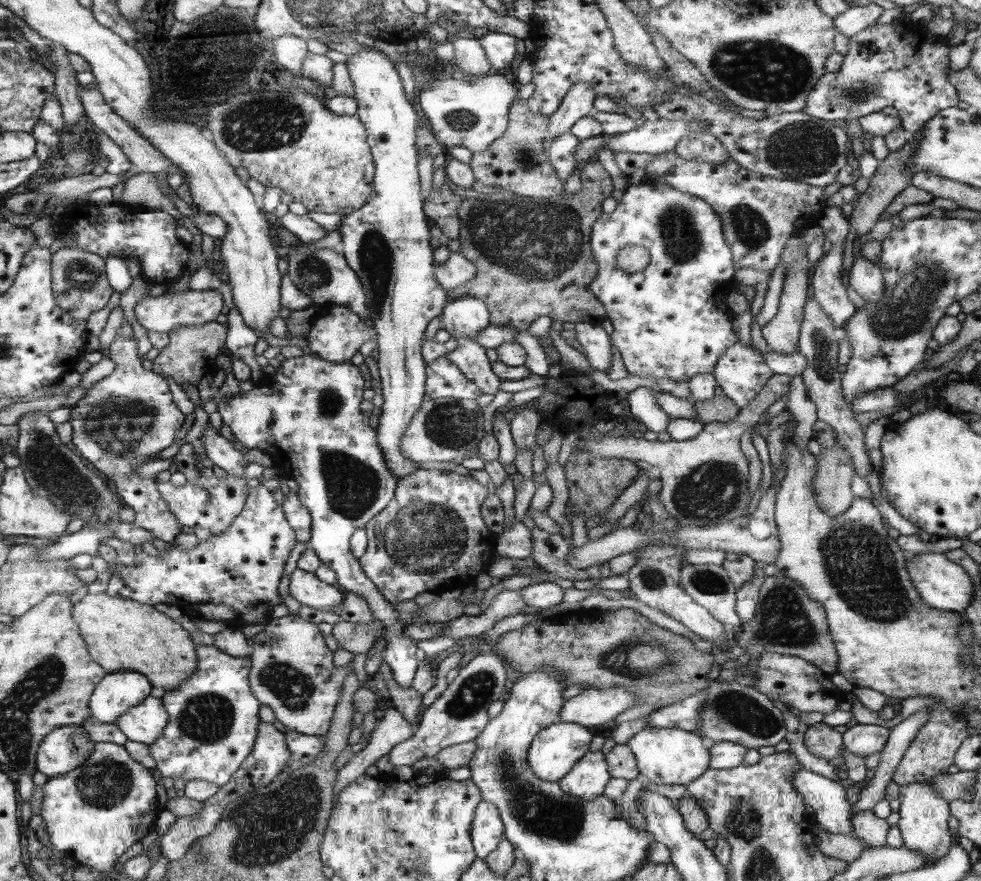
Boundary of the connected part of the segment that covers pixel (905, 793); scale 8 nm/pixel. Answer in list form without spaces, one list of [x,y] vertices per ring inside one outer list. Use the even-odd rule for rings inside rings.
[[[932,779],[904,785],[899,797],[900,807],[897,811],[899,814],[897,828],[901,831],[903,844],[906,848],[927,856],[927,862],[930,864],[945,856],[954,840],[948,828],[948,818],[950,818],[948,801],[937,794],[931,784]]]

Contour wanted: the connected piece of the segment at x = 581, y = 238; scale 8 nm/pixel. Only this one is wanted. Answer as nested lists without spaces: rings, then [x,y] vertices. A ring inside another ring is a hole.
[[[597,157],[580,165],[577,172],[582,183],[582,189],[578,193],[563,191],[558,196],[539,199],[517,197],[509,190],[507,193],[492,192],[483,198],[464,198],[458,207],[461,224],[458,240],[461,242],[461,253],[476,265],[477,275],[466,284],[449,290],[448,300],[465,296],[482,299],[490,308],[491,324],[507,326],[518,331],[526,330],[540,316],[547,316],[558,322],[594,324],[608,319],[607,310],[590,289],[590,284],[594,282],[599,269],[594,251],[591,250],[590,235],[598,217],[603,214],[602,202],[614,190],[613,182]],[[572,282],[580,288],[574,296],[564,298],[562,290]]]

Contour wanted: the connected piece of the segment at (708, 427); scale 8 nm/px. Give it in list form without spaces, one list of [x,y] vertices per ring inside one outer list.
[[[774,374],[771,380],[767,382],[763,390],[752,400],[748,406],[745,406],[739,412],[739,415],[730,422],[706,423],[702,432],[692,440],[672,440],[670,441],[650,441],[644,437],[636,438],[631,436],[607,436],[603,440],[589,442],[588,446],[581,446],[581,449],[588,449],[589,455],[596,455],[602,458],[627,458],[642,460],[652,466],[658,466],[662,470],[661,479],[663,488],[660,492],[660,498],[665,509],[683,524],[692,526],[714,526],[722,522],[728,522],[734,518],[738,519],[747,512],[749,504],[749,486],[748,479],[750,476],[750,465],[744,451],[741,450],[741,436],[748,432],[749,428],[756,426],[760,415],[768,407],[776,402],[778,398],[784,396],[791,386],[791,376],[783,374]]]

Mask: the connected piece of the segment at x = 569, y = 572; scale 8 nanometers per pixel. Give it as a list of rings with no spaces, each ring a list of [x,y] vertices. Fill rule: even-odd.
[[[539,527],[531,530],[532,535],[532,559],[537,566],[545,572],[555,574],[560,578],[578,581],[578,569],[572,568],[566,562],[566,553],[570,552],[572,544],[564,540],[561,533],[552,534]]]

